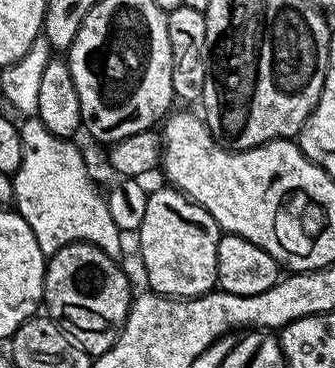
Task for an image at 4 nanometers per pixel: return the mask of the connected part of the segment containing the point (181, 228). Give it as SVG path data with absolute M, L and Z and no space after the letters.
M164 186L152 191L145 206L145 219L139 227L141 255L145 258L148 270L147 288L158 292L160 296L174 296L176 300L188 300L194 296L203 296L216 287L217 246L221 229L219 223L197 202L193 202L178 188Z

